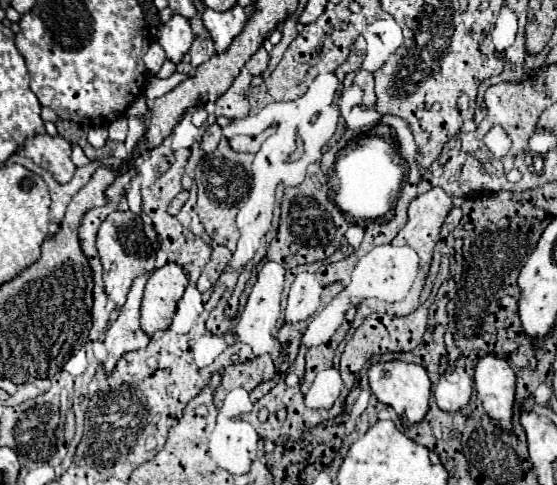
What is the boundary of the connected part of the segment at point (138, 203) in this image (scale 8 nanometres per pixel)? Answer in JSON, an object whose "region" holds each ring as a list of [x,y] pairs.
{"region":[[[140,174],[134,176],[134,180],[130,182],[130,190],[126,194],[126,200],[128,200],[128,206],[130,206],[130,212],[140,216],[142,214],[142,194],[140,194]]]}

